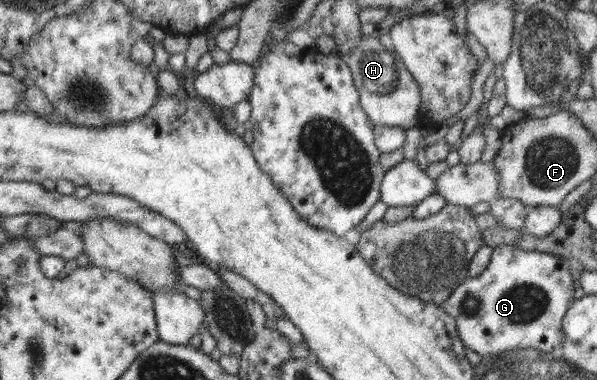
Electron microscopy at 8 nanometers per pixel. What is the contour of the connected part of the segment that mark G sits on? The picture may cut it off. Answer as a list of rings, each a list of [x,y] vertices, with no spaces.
[[[501,244],[492,248],[487,267],[477,277],[463,280],[441,306],[456,321],[456,329],[464,345],[482,357],[497,357],[506,351],[525,348],[558,354],[564,338],[562,319],[574,300],[573,281],[568,258],[519,249],[516,244]]]

